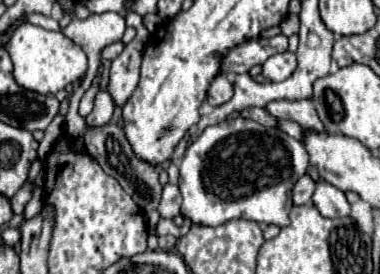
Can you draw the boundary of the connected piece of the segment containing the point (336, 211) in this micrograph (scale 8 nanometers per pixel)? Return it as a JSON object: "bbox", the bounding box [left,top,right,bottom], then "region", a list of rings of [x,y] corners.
{"bbox":[313,181,351,217],"region":[[[317,181],[317,189],[313,193],[313,205],[323,217],[347,217],[351,213],[351,205],[345,199],[345,193],[321,181]]]}

